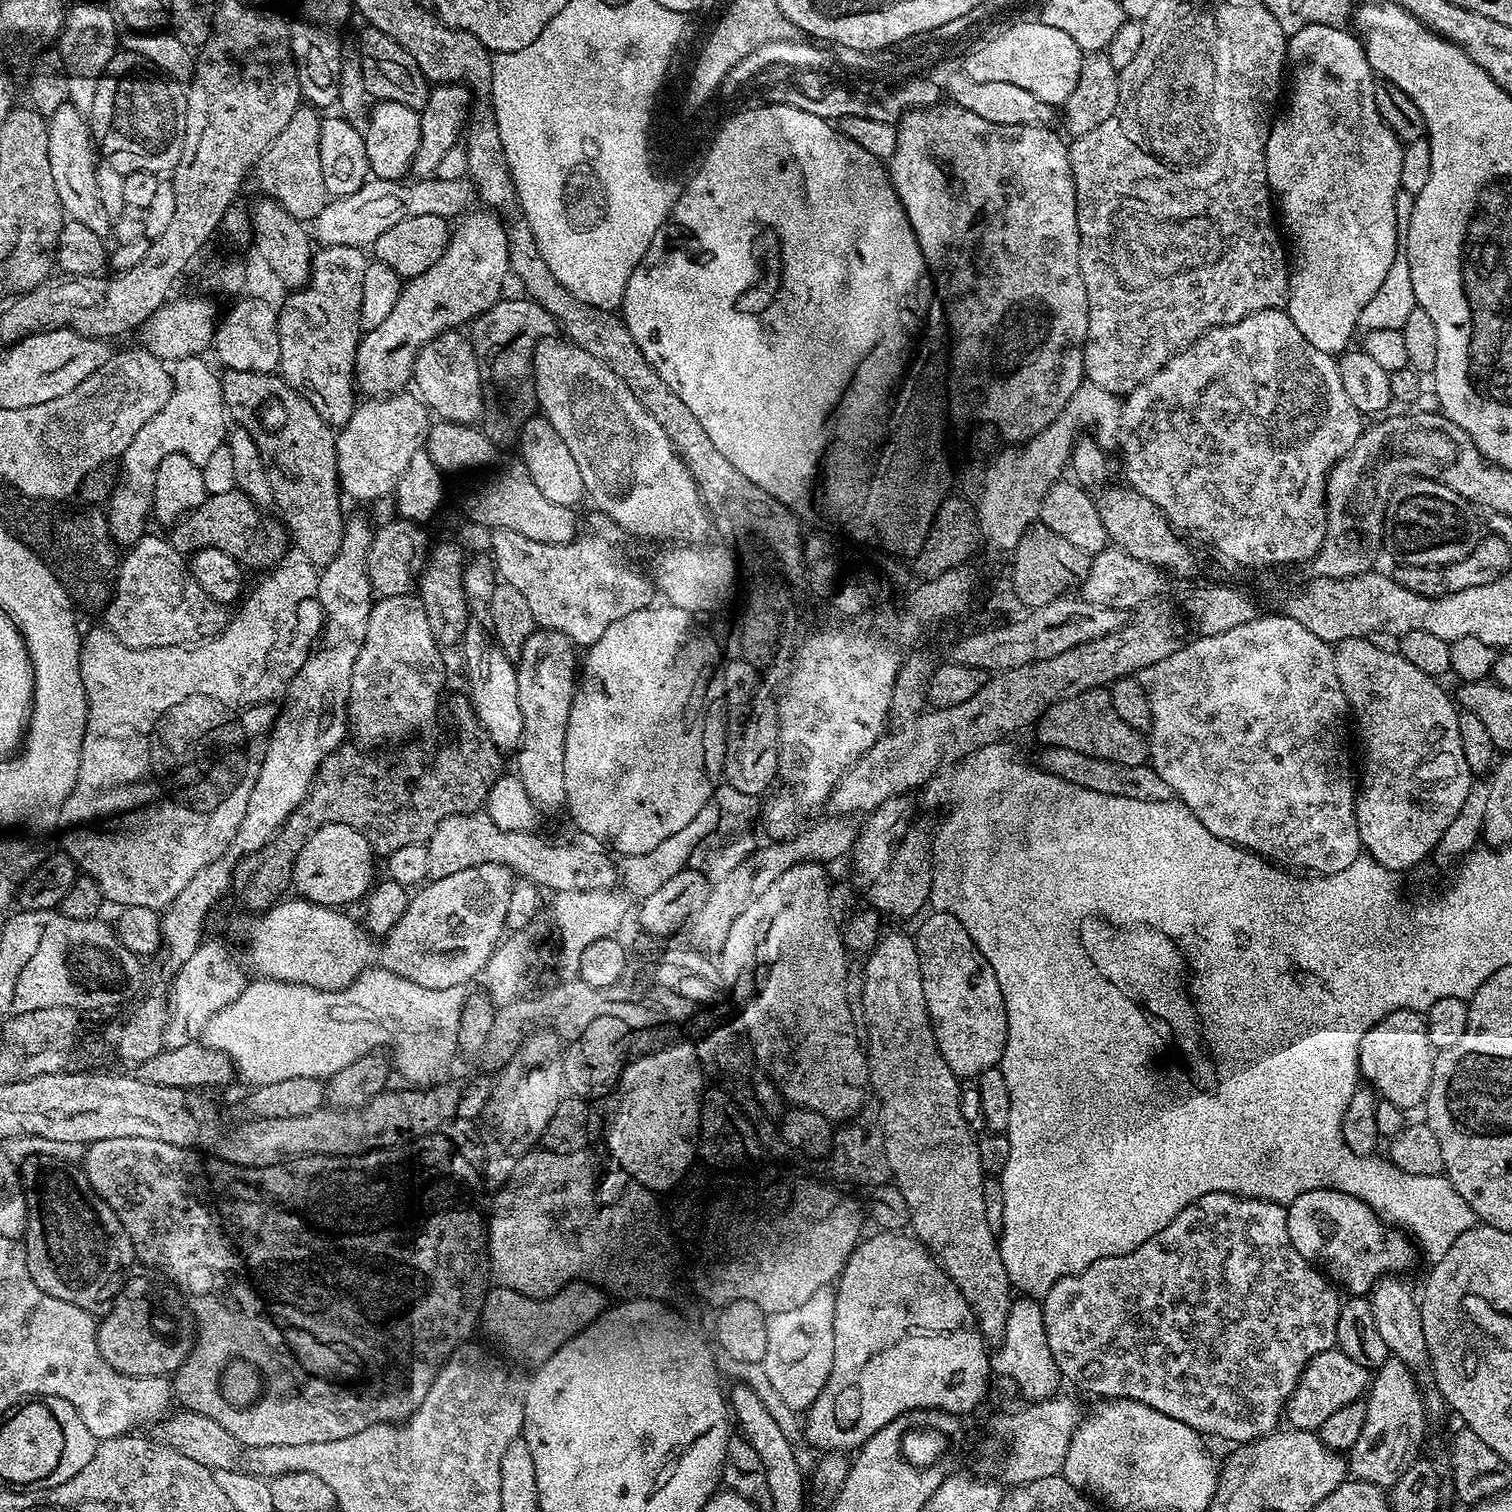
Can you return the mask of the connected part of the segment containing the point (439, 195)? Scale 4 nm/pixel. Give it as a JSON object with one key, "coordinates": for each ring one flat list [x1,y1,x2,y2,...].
{"coordinates":[[369,178,364,185,354,194,349,196,338,196,329,199,326,207,316,215,314,221,314,236,325,248,330,246,354,246,355,248,367,249,378,238,378,234,386,234,390,226,402,222,402,218,414,218,418,214,438,214,445,218,460,218,465,215,477,203,478,197,476,187,472,185,471,179,455,180,454,182,442,182,435,178,420,178,416,184,408,184,398,180,377,180]]}

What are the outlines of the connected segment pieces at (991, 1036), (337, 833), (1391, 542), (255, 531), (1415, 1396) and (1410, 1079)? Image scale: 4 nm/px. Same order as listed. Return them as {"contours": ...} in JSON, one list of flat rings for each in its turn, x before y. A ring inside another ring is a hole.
{"contours":[[[932,910,920,922,920,933,915,933,914,939,920,955,922,990,926,994,928,1016,931,1018,932,1028,936,1032,936,1045,940,1048,946,1066,950,1066,950,1070,956,1077,979,1078,986,1070,999,1065,1006,1046,1008,1019,1002,990,998,986,998,978,994,974,990,962,986,962,986,958,970,938,970,934,966,934,962,922,958,922,958,918,954,918,954,914]],[[323,824,298,850,292,867,291,887,295,895,311,904,321,904,327,908,343,909,344,904,355,900,363,901,373,887,372,843,362,832,354,830,349,824]],[[1424,476,1404,478,1400,484,1391,489,1388,494,1388,505,1384,515,1384,538,1387,547,1392,547,1392,552,1397,556,1397,561,1414,566,1426,566,1427,568,1444,568,1447,564,1453,564,1472,551,1475,544,1482,539,1482,531,1476,525,1476,516,1473,505,1464,500,1450,486,1442,486,1442,482,1427,480]],[[239,490,205,496,193,512,171,525,170,543,174,552,191,554,199,548,213,548,230,554,230,558,237,560,245,569,275,569,285,559,284,550,290,546,290,537,283,523,259,520,256,508,254,501]],[[1389,1358,1380,1368,1375,1369,1370,1380,1370,1387,1366,1393,1366,1422,1362,1425,1362,1434,1358,1442,1346,1454,1349,1473,1362,1482,1370,1482,1374,1486,1391,1490,1394,1482,1402,1478,1402,1474,1421,1455,1420,1447,1424,1444,1424,1393,1418,1383,1417,1373,1412,1372,1398,1359]],[[1391,1012,1369,1030,1362,1049,1361,1077,1394,1106,1419,1109,1434,1078,1437,1049,1433,1047,1425,1017,1419,1012]]]}

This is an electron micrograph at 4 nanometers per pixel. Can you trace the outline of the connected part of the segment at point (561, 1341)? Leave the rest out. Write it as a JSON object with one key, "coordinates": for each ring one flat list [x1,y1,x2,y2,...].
{"coordinates":[[573,1282,565,1284,553,1296,537,1298,524,1296,515,1288,496,1286,484,1297,478,1328,481,1333,484,1331,485,1338,489,1340,487,1343,497,1344,501,1348,499,1351,513,1365,525,1364,528,1370,535,1370,604,1313,604,1292,605,1289,598,1284]]}

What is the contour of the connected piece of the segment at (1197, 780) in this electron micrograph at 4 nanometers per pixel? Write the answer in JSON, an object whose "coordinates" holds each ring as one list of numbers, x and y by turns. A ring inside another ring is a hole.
{"coordinates":[[1257,614,1252,620,1242,622,1242,626,1234,626,1234,630,1225,630,1222,634,1214,634,1206,638,1192,640,1182,650,1170,654,1170,658,1162,658,1162,662,1154,662,1154,666,1146,666,1138,674,1142,690,1146,690,1146,698,1150,702,1152,726,1148,740,1150,767,1170,786,1173,797,1185,804,1218,838,1239,848,1247,848,1257,856,1269,862,1275,862,1288,870,1303,870,1308,874,1329,876,1338,870,1346,870,1354,861,1361,859,1358,822,1356,821,1356,799,1358,784,1352,781,1352,760,1348,757,1348,724,1350,728,1350,711,1342,685,1338,682,1334,666,1335,654,1333,645,1322,638,1310,634,1306,626,1294,622,1294,618,1283,614,1264,616]]}

